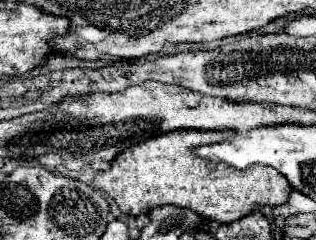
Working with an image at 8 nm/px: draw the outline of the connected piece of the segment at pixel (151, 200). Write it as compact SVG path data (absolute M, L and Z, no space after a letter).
M172 130L134 146L124 148L112 162L110 170L100 170L94 176L92 186L110 196L116 206L128 216L142 216L154 206L172 204L188 208L198 216L230 224L244 218L256 206L284 204L290 194L290 184L270 166L250 166L248 170L234 170L226 164L214 166L202 158L196 158L192 148L206 142L220 142L222 134L214 130Z

